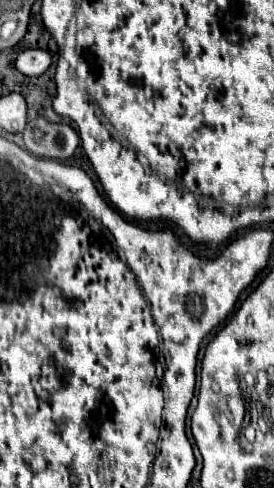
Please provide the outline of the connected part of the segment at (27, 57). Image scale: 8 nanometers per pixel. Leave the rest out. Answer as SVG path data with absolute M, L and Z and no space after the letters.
M24 49L16 57L16 69L26 77L38 77L42 75L52 63L52 57L44 49Z

